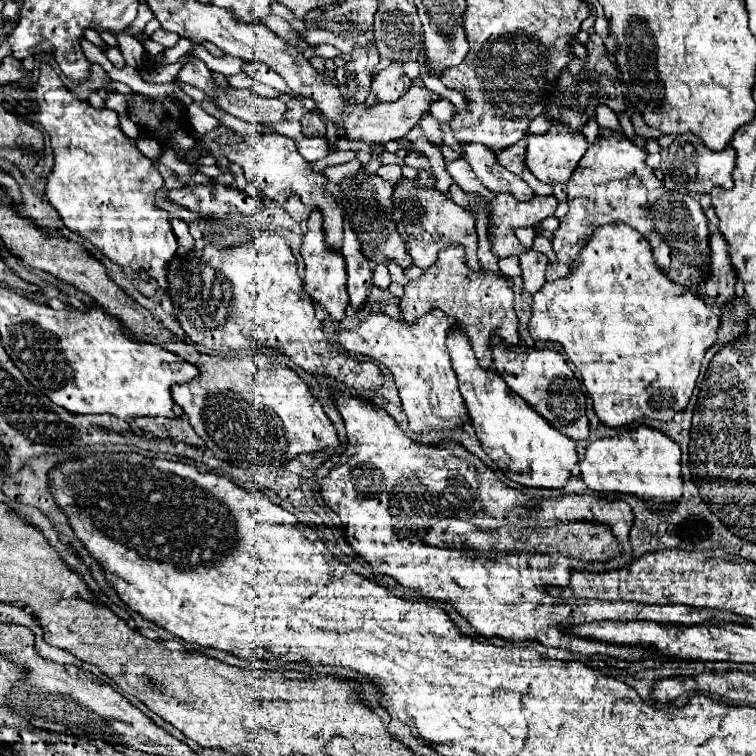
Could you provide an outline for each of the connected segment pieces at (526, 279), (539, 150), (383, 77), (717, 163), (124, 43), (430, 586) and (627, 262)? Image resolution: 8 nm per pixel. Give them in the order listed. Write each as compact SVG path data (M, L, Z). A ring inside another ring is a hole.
M527 249L519 255L521 269L523 269L523 287L529 293L535 293L541 283L545 283L545 269L547 269L547 255L535 249Z
M555 123L543 135L529 135L527 137L527 157L525 165L533 171L533 175L543 183L565 183L569 175L575 171L579 159L587 151L587 137L581 131L571 129L567 123Z
M393 61L387 69L379 71L373 77L373 93L377 95L377 101L395 101L403 93L406 93L411 85L411 79L403 73L403 63Z
M697 141L697 143L671 143L669 145L669 159L665 161L665 167L663 167L663 173L665 173L663 183L667 189L675 189L675 191L691 195L691 197L701 195L701 193L709 193L715 185L731 189L733 187L731 171L735 167L735 159L737 159L737 153L731 145L727 145L721 151L713 151L701 141Z
M121 32L115 37L125 59L125 63L129 66L139 68L142 65L142 57L145 52L143 44L130 36L128 32Z
M337 391L333 393L333 403L337 411L341 413L347 429L347 449L339 457L331 457L329 465L331 469L325 469L325 465L319 465L315 469L315 481L319 483L323 501L339 515L343 521L343 534L349 545L361 555L365 561L371 563L371 567L377 573L391 575L397 579L403 587L411 587L423 593L423 597L449 601L475 629L481 637L503 637L509 641L525 641L535 639L547 647L563 647L571 649L577 655L611 655L617 659L627 661L639 661L645 657L653 657L651 653L643 653L643 647L629 647L629 645L609 645L601 641L581 639L573 635L571 631L559 629L559 625L579 625L579 623L591 623L591 621L657 621L657 623L681 623L681 625L693 625L701 621L711 619L729 619L729 621L745 621L743 617L725 613L725 611L713 611L713 609L697 609L697 607L681 607L681 605L646 605L624 601L599 601L596 599L566 600L563 598L547 595L547 585L567 585L573 569L573 563L565 563L565 557L553 557L553 555L539 555L539 553L501 553L501 555L475 555L475 553L455 553L455 551L439 551L437 547L431 547L423 541L425 529L431 527L431 517L455 517L476 525L482 529L496 529L505 525L518 528L551 527L559 521L575 521L575 519L593 519L601 523L609 523L613 529L613 535L619 539L623 547L629 547L629 529L633 525L633 511L631 507L621 499L601 499L591 495L577 495L577 493L565 493L553 499L531 499L523 495L523 503L519 501L519 491L505 485L496 473L489 469L483 461L479 461L475 455L471 455L463 445L449 443L449 447L433 447L411 441L401 425L383 409L377 407L365 399L359 397L345 397ZM425 485L431 485L433 489L445 489L445 493L421 493Z
M613 223L593 231L563 279L547 281L533 295L527 327L533 339L561 343L569 361L579 369L601 423L621 427L641 417L671 421L677 411L685 409L699 377L703 353L717 339L719 325L721 319L711 305L657 267L653 249L641 233L625 223Z

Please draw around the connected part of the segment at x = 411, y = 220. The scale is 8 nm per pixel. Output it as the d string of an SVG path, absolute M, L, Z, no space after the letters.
M419 171L419 177L405 179L401 177L393 187L393 221L401 233L407 253L413 257L413 263L421 269L431 267L437 261L437 251L461 243L469 255L469 267L479 267L477 259L477 233L475 233L475 215L469 209L459 207L449 195L441 193L435 187L435 181Z

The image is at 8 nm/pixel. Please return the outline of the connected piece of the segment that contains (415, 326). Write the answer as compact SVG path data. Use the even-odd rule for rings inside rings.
M431 309L427 315L419 317L417 323L407 323L387 313L373 313L357 327L335 331L335 337L349 355L373 357L393 373L401 407L409 419L409 429L423 433L431 429L453 429L467 421L467 411L445 345L449 327L451 321L441 309Z

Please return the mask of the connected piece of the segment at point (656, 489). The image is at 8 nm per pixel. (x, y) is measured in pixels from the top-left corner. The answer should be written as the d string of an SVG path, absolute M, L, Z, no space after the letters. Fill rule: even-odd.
M645 425L621 431L617 437L603 437L589 443L579 461L579 471L589 489L599 493L633 493L649 501L653 509L661 509L665 503L677 503L683 493L679 445L661 431Z

